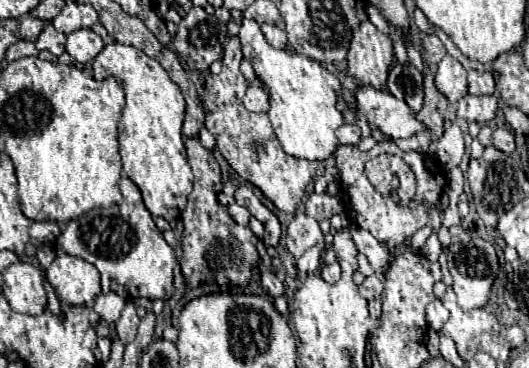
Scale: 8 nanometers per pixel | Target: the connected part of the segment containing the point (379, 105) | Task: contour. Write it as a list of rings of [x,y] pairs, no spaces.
[[[358,85],[354,89],[354,97],[358,111],[368,119],[368,123],[378,127],[390,139],[410,137],[426,129],[426,125],[416,121],[414,111],[388,91],[376,91],[374,87]]]

